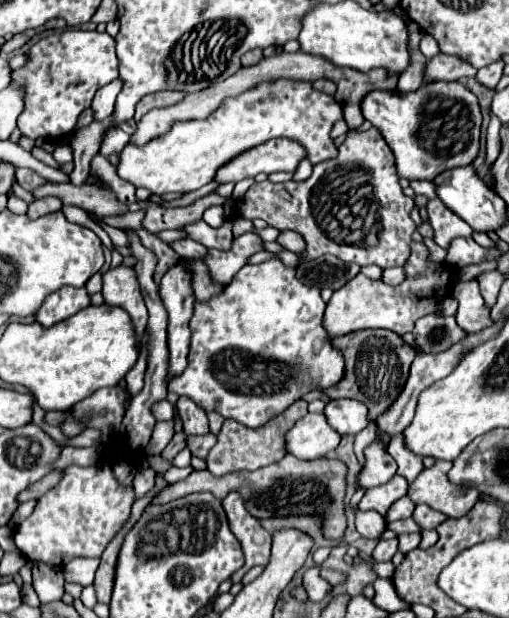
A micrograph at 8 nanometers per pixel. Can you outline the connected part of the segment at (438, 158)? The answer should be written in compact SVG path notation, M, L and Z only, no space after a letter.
M436 81L414 93L368 93L362 101L362 113L382 133L396 157L398 175L408 181L434 181L442 171L472 165L480 153L482 115L478 99L458 81Z

